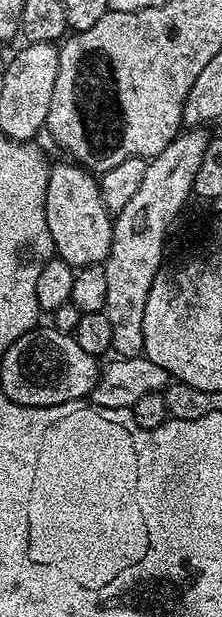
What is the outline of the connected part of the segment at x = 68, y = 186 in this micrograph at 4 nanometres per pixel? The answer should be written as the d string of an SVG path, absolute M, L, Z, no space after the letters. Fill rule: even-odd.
M75 163L52 165L48 170L48 186L44 195L46 227L52 236L55 256L67 265L98 265L108 257L112 242L113 218L100 198L97 178Z

